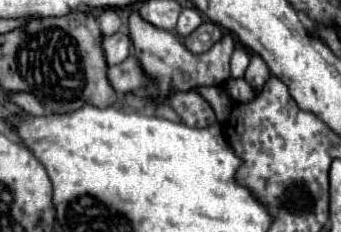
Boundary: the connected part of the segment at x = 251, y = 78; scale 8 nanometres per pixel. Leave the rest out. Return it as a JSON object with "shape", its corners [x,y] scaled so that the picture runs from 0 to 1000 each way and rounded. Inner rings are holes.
{"shape":[[[739,228],[739,237],[733,237],[733,280],[727,280],[721,315],[716,315],[721,358],[739,366],[739,384],[745,384],[751,401],[762,401],[762,384],[768,384],[774,358],[786,349],[786,332],[792,332],[792,306],[786,306],[786,289],[774,280],[768,246],[751,237],[751,228]]]}

